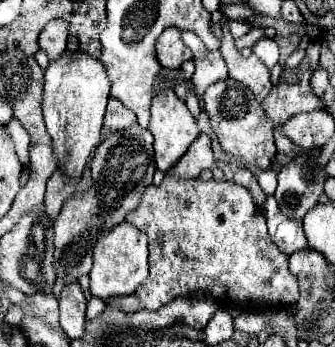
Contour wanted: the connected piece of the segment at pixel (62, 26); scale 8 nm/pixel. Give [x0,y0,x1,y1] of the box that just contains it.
[38,20,68,60]

